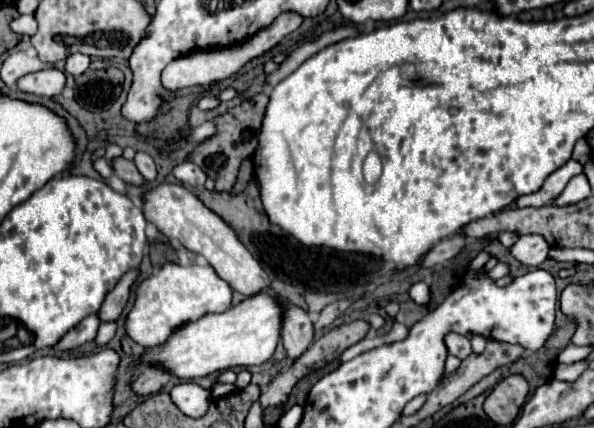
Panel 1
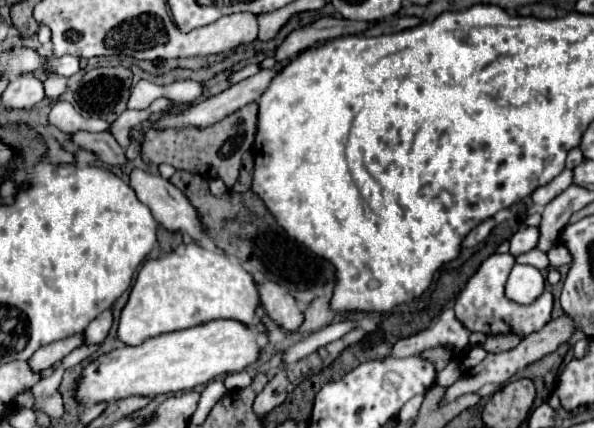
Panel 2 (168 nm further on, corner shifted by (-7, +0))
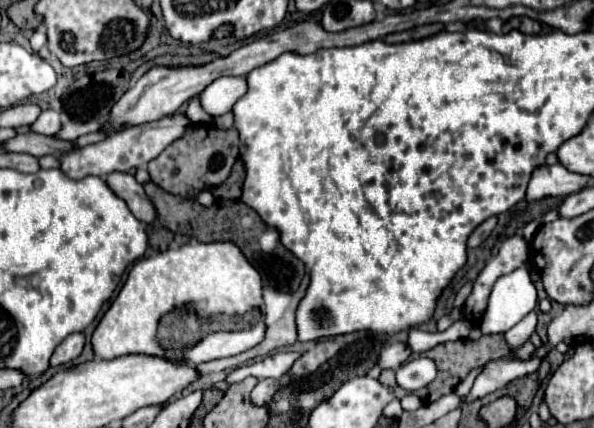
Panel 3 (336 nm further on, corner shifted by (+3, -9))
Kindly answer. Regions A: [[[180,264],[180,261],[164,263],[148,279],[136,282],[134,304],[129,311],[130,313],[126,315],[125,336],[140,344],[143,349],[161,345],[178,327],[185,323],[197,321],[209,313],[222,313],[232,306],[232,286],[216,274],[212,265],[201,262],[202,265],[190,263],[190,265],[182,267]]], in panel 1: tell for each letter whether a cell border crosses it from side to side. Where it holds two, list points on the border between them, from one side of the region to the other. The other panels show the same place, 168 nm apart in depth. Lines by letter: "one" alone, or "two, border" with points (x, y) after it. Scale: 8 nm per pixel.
A: one

